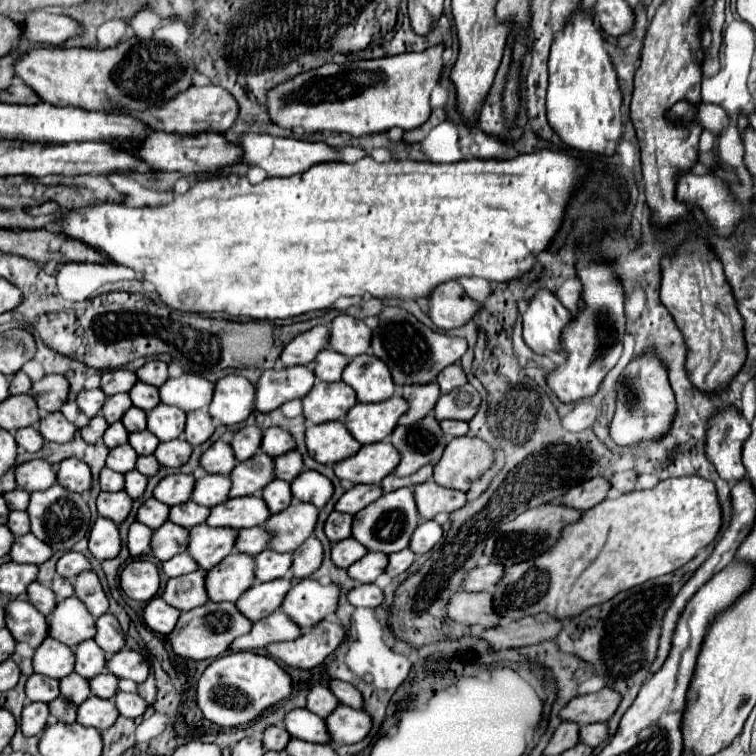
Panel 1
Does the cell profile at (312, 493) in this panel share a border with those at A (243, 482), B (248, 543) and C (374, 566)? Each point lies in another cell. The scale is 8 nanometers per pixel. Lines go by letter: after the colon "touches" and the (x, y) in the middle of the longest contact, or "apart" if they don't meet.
A: apart
B: apart
C: apart

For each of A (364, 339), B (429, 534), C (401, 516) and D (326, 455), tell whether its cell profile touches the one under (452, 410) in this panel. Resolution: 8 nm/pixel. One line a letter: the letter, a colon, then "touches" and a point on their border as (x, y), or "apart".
A: apart
B: apart
C: apart
D: apart

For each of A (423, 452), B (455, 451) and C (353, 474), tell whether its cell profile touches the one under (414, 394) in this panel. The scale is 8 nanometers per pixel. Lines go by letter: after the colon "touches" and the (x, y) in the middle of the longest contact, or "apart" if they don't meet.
A: touches (416, 422)
B: apart
C: apart

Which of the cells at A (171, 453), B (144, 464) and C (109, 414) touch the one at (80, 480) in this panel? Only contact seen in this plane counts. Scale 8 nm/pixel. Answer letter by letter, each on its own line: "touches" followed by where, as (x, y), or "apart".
A: apart
B: apart
C: apart

